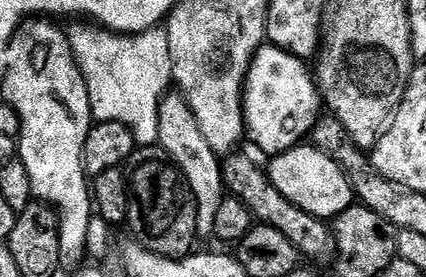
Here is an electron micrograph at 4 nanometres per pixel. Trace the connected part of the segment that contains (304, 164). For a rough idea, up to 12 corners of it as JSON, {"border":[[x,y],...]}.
{"border":[[303,142],[269,161],[272,186],[327,222],[355,203],[339,164]]}

